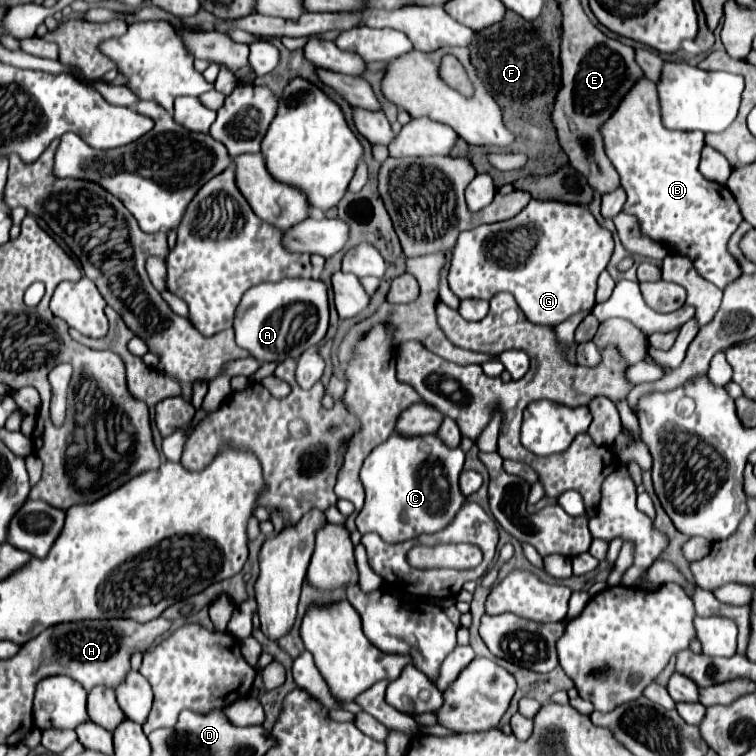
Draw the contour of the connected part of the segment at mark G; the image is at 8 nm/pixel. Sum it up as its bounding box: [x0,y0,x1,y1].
[448,199,612,327]

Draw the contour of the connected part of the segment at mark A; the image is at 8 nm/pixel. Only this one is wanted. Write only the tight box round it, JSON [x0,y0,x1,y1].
[234,279,328,361]

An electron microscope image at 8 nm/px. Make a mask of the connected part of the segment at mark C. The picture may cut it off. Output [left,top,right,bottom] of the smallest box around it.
[356,433,464,543]

